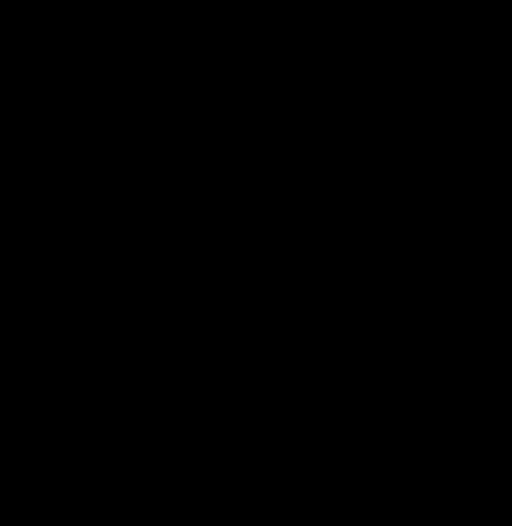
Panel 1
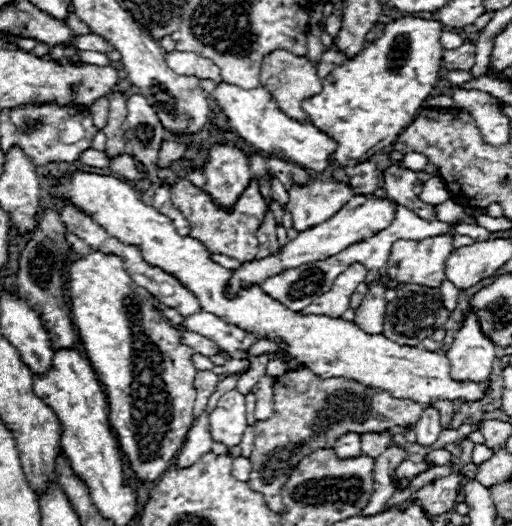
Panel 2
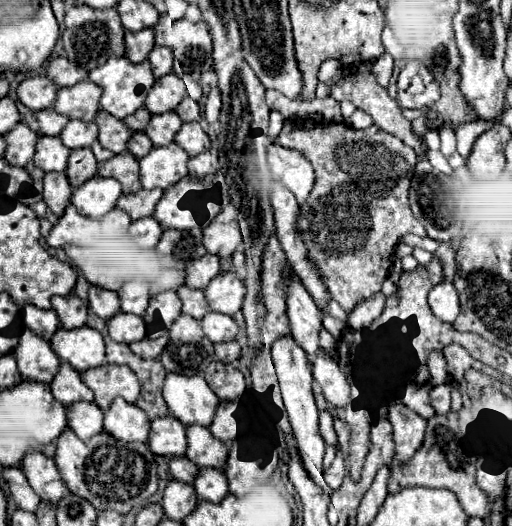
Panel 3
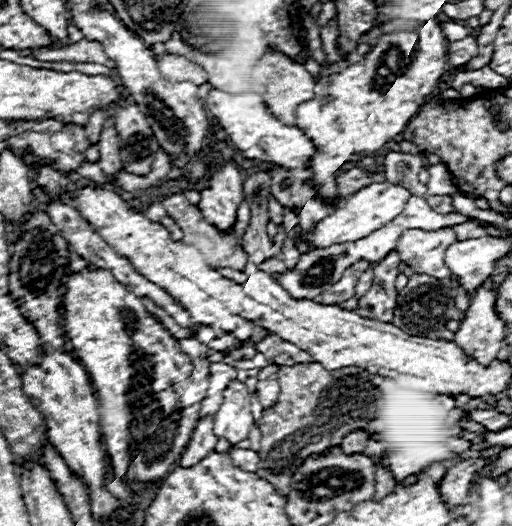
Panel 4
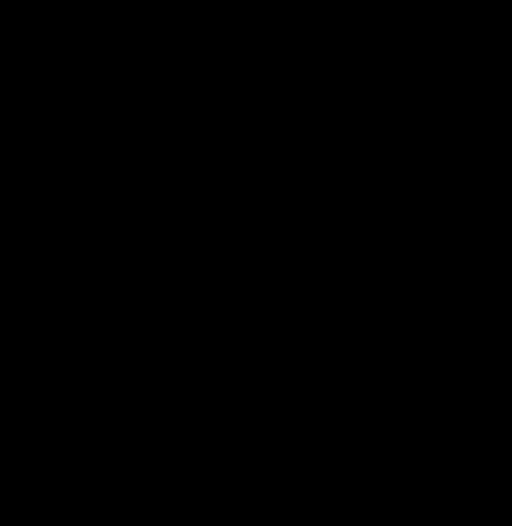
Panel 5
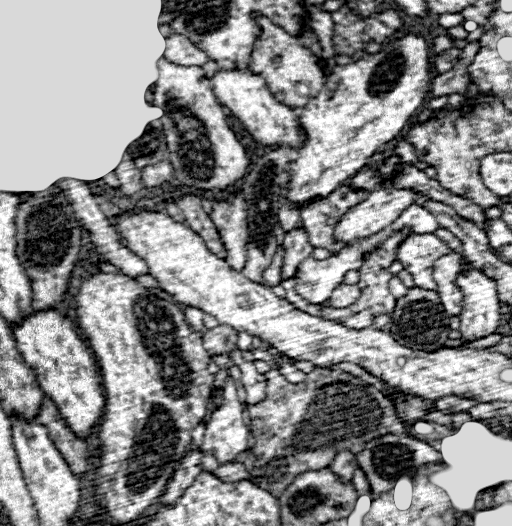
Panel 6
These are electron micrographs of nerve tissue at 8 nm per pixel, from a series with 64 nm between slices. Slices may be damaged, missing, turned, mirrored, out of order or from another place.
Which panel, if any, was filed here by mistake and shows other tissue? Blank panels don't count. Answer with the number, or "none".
3

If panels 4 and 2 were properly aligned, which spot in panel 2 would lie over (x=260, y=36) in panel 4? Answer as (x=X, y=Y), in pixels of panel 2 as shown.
(x=267, y=27)

